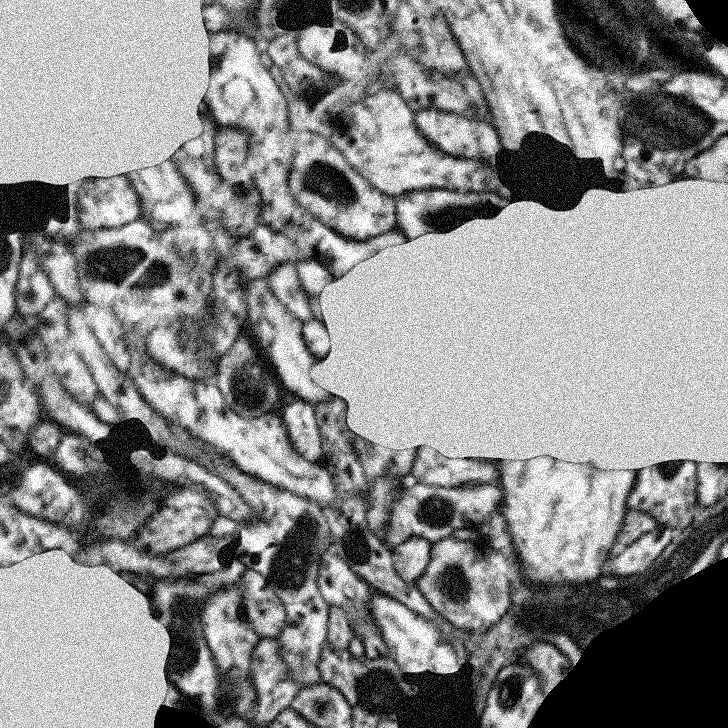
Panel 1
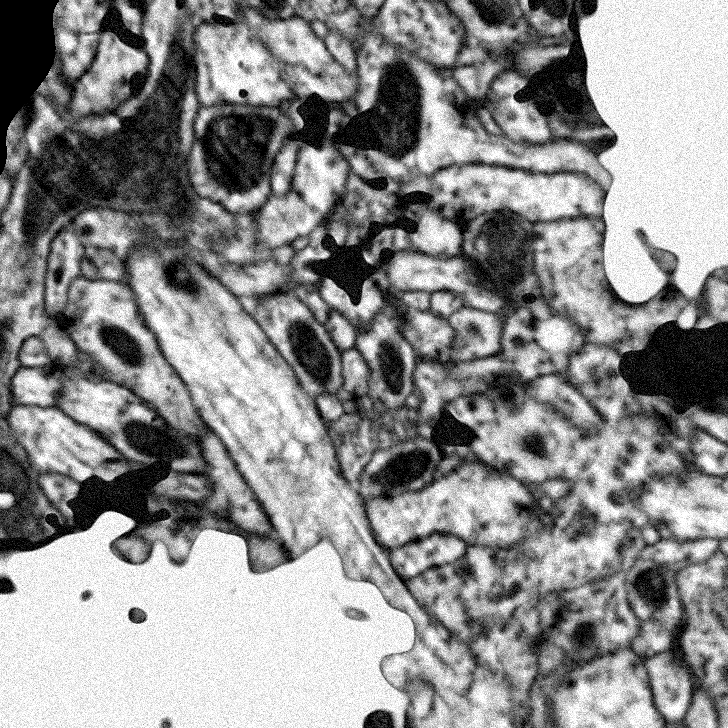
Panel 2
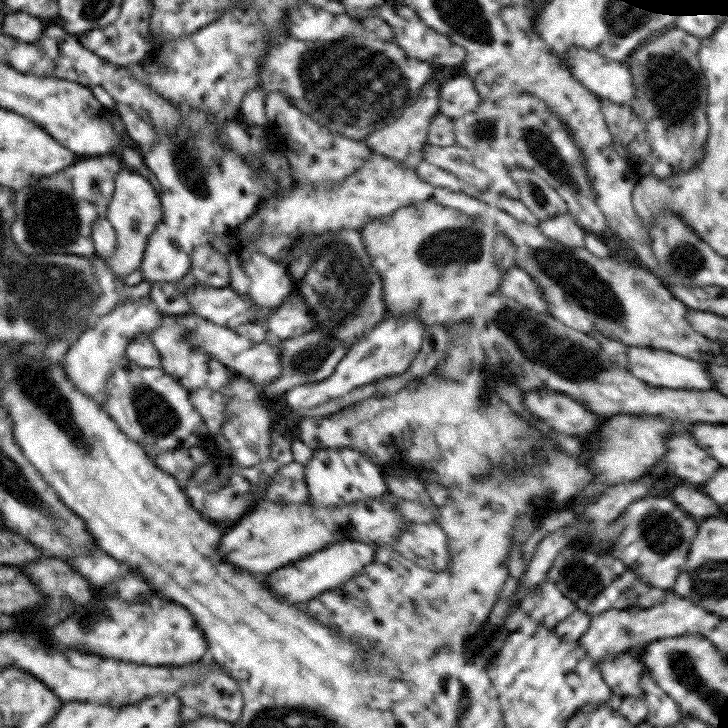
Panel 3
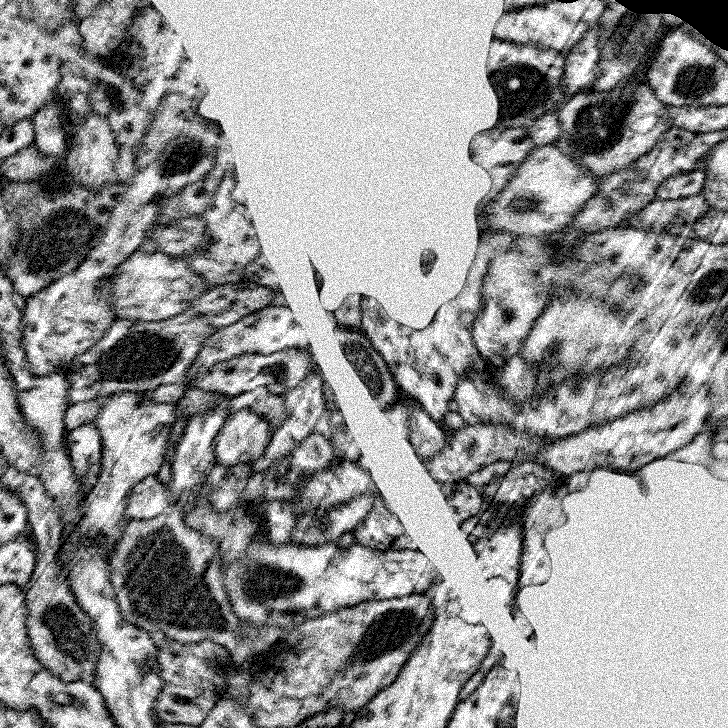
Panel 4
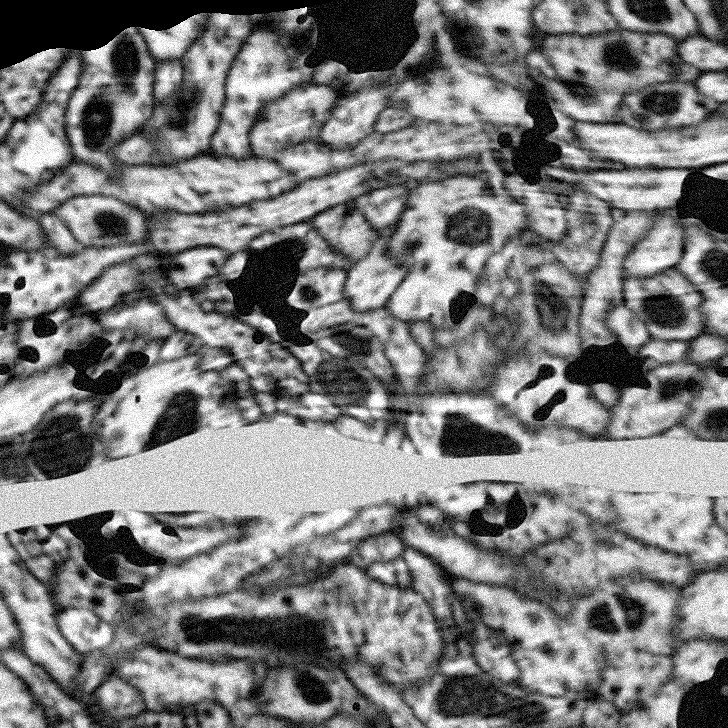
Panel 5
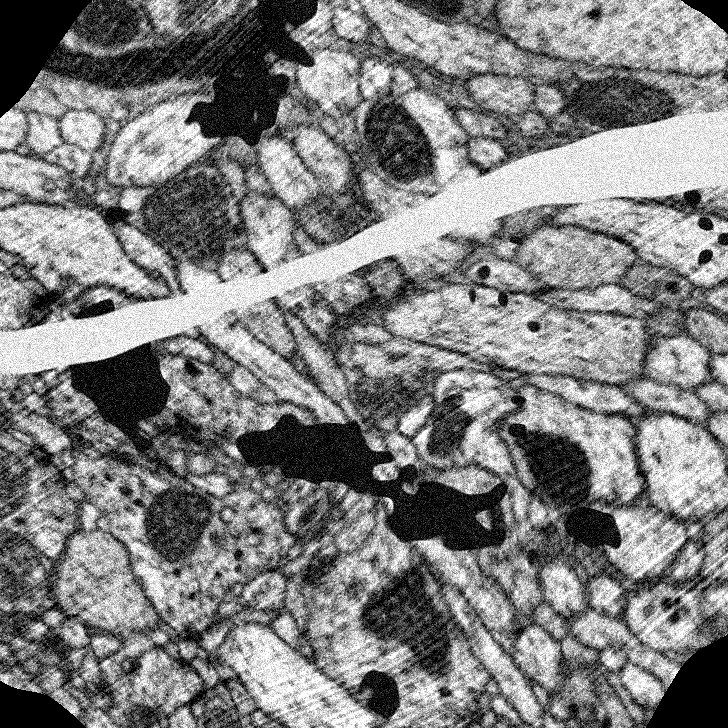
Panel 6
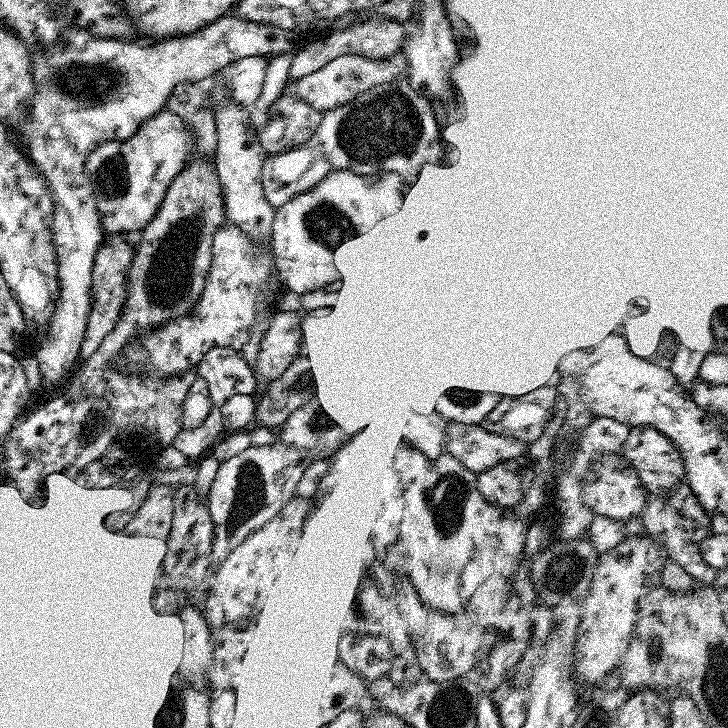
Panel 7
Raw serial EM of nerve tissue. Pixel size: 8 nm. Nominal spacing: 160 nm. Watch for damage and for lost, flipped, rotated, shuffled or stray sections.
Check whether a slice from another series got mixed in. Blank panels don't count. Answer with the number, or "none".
6

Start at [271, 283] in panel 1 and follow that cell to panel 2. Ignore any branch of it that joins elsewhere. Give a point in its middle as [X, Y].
[477, 334]

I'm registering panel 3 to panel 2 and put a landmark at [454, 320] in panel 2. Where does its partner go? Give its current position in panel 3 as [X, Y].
[301, 343]

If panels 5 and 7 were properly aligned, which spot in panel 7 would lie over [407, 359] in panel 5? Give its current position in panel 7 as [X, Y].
[320, 450]

